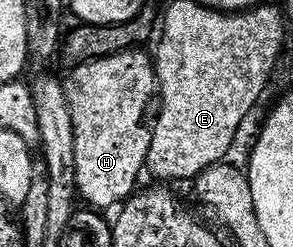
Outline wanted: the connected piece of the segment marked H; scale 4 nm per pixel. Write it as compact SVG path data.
M143 48L126 50L117 56L98 58L84 66L74 67L65 78L69 112L73 118L75 133L75 185L80 199L83 198L88 207L99 212L107 212L110 206L118 207L126 203L136 193L135 181L139 173L144 173L149 148L151 147L152 131L143 127L147 118L147 105L157 94L157 75L152 55Z

